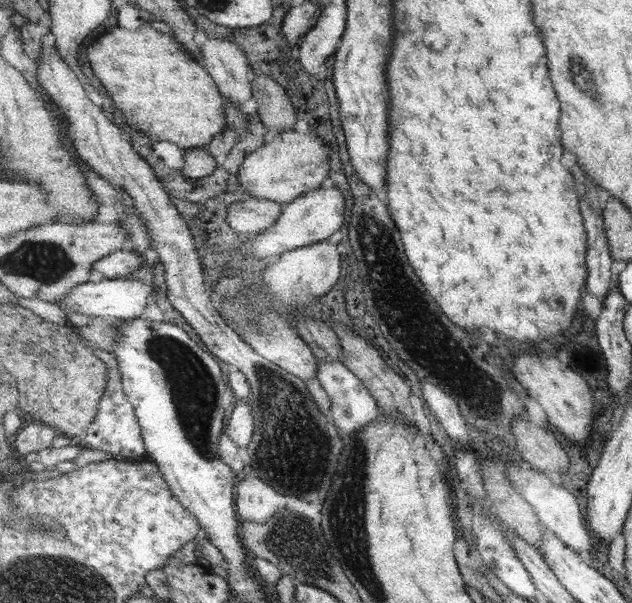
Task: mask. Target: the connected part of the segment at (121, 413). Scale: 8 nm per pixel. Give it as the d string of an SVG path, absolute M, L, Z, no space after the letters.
M91 345L91 348L95 349L96 356L100 357L101 361L108 365L109 383L104 397L101 399L99 415L93 421L93 425L81 437L81 443L86 444L90 448L112 453L117 457L134 457L135 460L145 458L147 449L142 437L140 419L137 418L136 407L132 405L128 394L124 392L124 382L118 366L118 359L111 352L104 349L99 349L93 345Z

